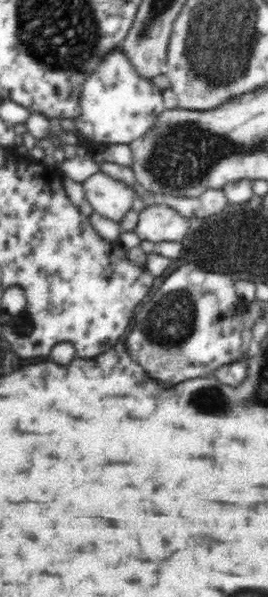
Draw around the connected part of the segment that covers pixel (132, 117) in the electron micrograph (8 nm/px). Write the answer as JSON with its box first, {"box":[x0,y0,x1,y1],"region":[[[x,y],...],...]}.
{"box":[75,49,166,143],"region":[[[117,49],[105,57],[100,69],[86,80],[81,95],[81,114],[75,125],[81,140],[92,139],[96,143],[125,143],[148,133],[166,111],[163,92],[152,81],[142,79],[128,60]]]}

